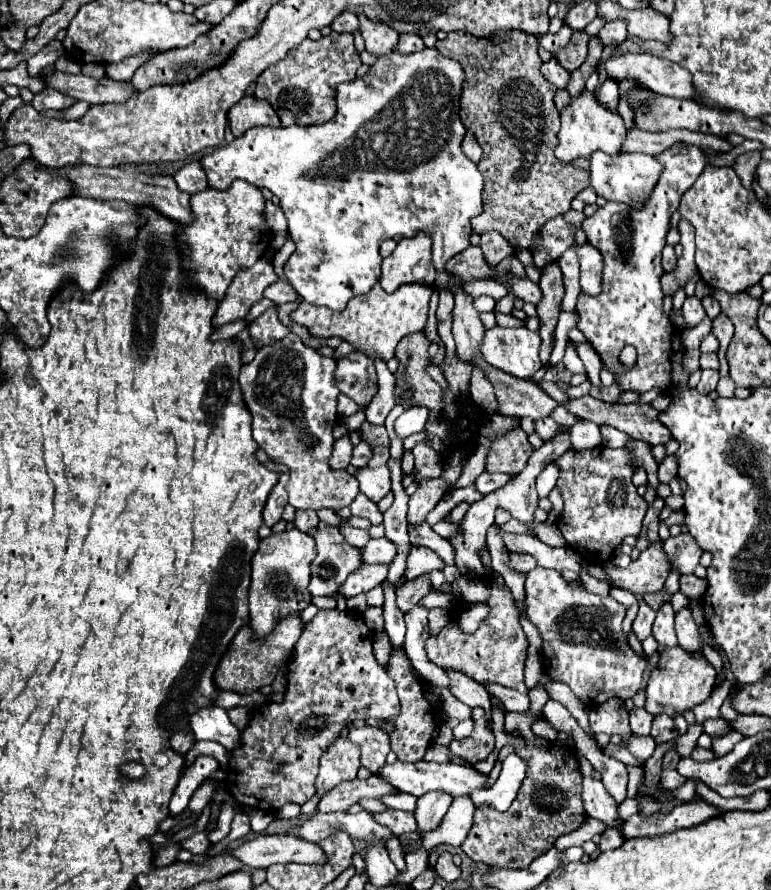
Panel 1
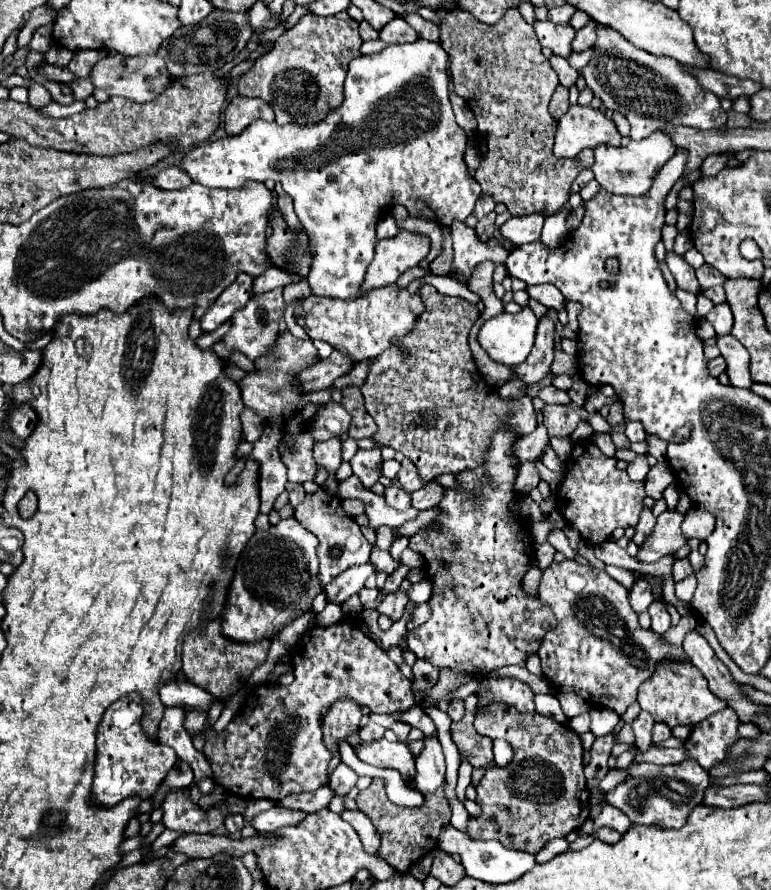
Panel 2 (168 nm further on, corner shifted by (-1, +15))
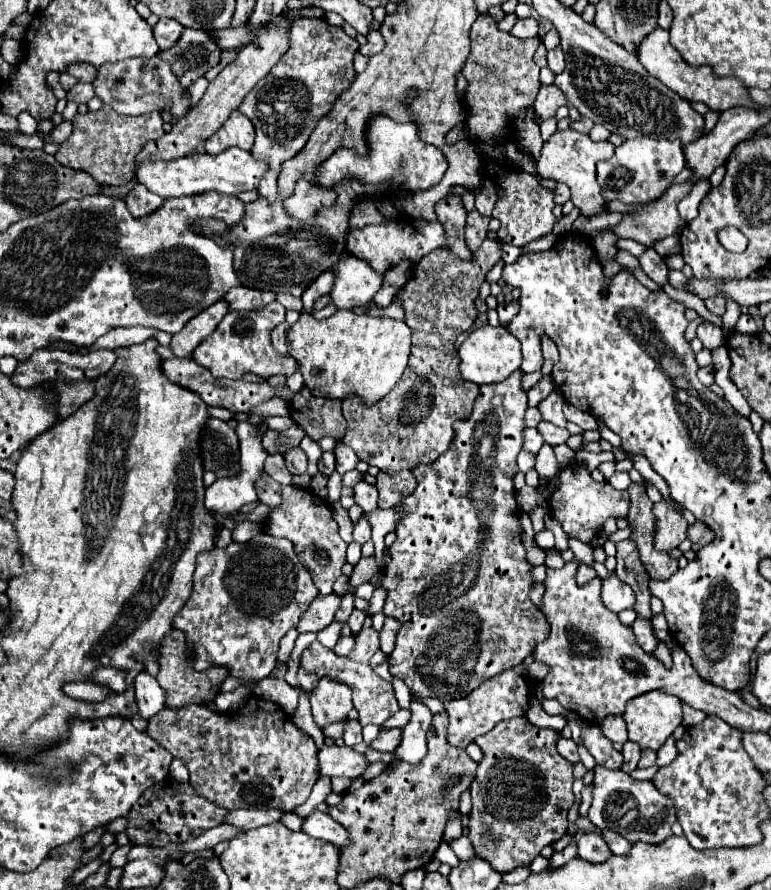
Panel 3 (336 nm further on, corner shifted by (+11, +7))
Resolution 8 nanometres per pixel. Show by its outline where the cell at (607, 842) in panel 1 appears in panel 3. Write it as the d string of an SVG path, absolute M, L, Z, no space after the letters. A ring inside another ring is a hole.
M586 833L578 841L578 857L590 861L590 863L602 863L610 857L610 849L602 835L598 833Z

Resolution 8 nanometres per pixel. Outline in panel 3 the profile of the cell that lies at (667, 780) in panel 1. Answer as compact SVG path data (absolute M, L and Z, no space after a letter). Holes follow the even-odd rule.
M626 741L624 749L622 749L622 755L624 755L622 771L632 773L636 769L636 765L638 765L638 759L640 759L640 745L636 741Z

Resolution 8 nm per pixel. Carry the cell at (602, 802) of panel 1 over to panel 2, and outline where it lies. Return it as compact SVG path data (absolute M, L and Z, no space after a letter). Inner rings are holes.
M600 795L600 799L602 799L602 803L600 803L602 811L600 811L600 815L594 819L594 829L598 831L600 827L610 827L610 829L616 829L618 833L624 835L624 833L630 829L632 823L628 821L628 817L624 817L624 813L620 813L618 809L606 805L606 803L604 803L604 795Z

